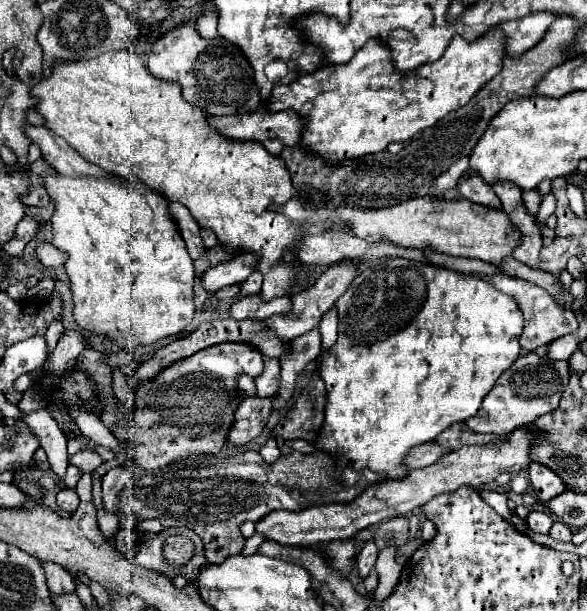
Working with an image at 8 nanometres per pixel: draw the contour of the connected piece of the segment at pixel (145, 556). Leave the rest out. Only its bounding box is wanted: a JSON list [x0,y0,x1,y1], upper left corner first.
[135,533,173,579]

